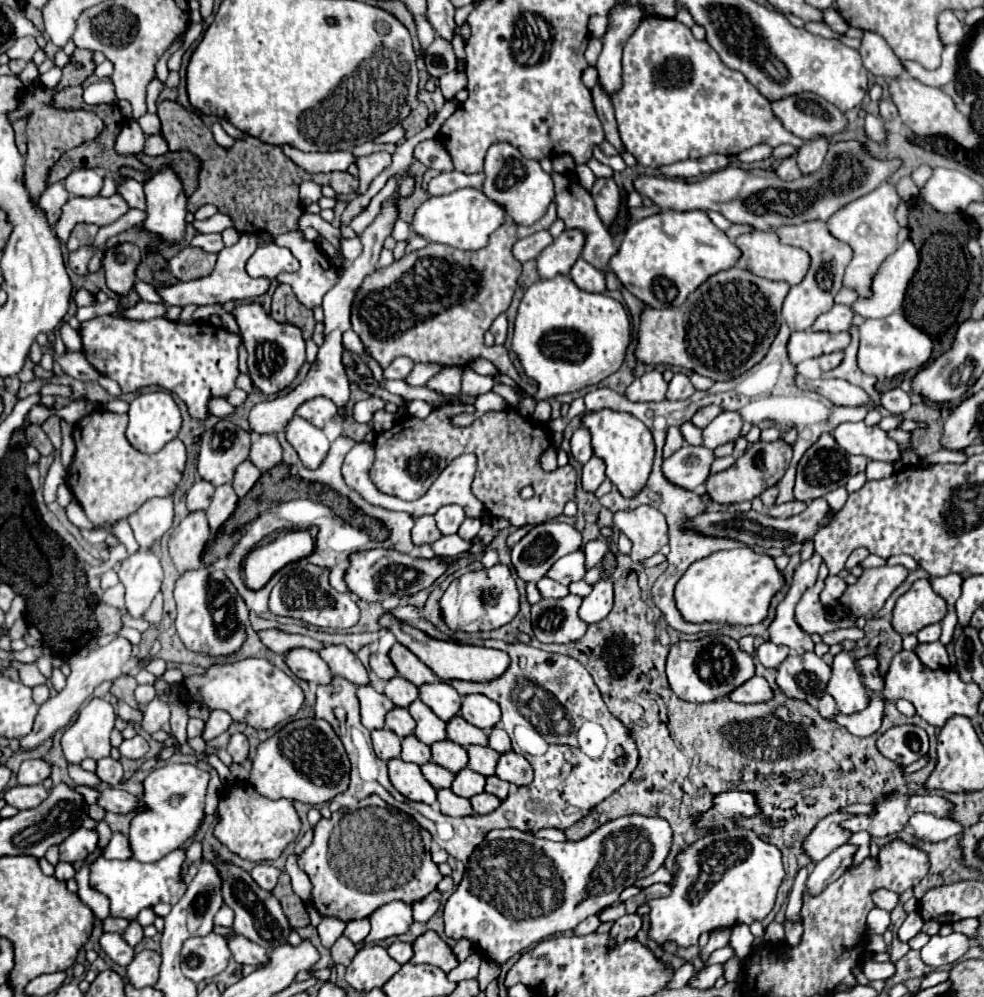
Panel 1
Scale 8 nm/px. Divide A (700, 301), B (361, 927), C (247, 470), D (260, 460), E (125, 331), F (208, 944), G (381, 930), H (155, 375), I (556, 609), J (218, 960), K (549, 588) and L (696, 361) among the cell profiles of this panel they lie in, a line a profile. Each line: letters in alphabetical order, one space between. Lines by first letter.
A L
B
C
D
E H
F J
G
I
K

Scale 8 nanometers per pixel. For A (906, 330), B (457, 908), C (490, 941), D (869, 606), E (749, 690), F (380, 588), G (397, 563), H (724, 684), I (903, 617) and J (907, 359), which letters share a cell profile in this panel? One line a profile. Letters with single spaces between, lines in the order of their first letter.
A J
B C
D
E
F G
H
I

